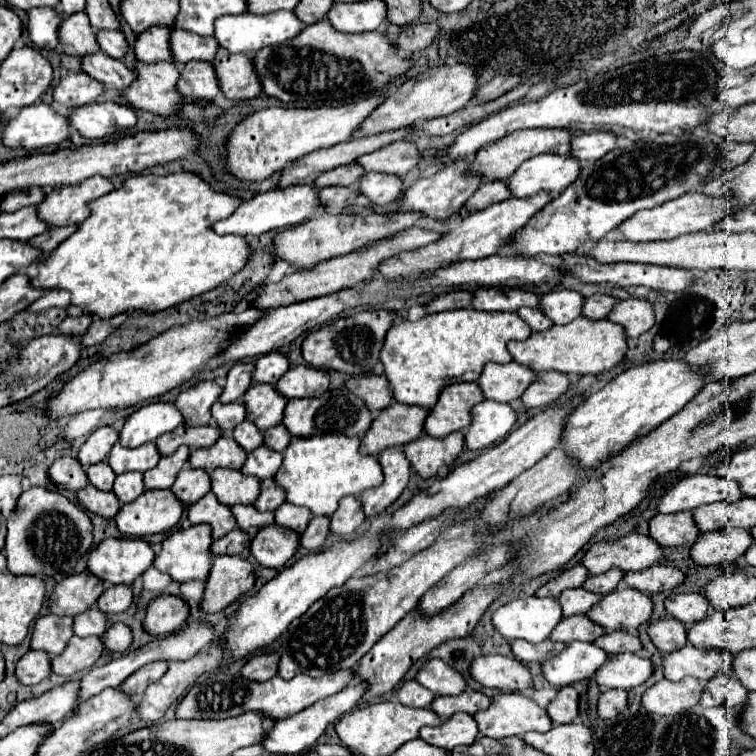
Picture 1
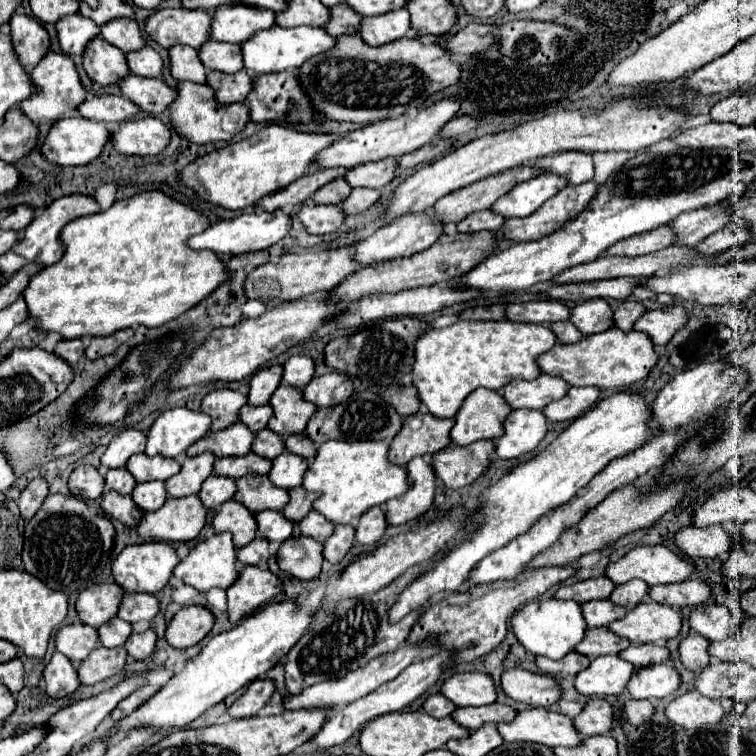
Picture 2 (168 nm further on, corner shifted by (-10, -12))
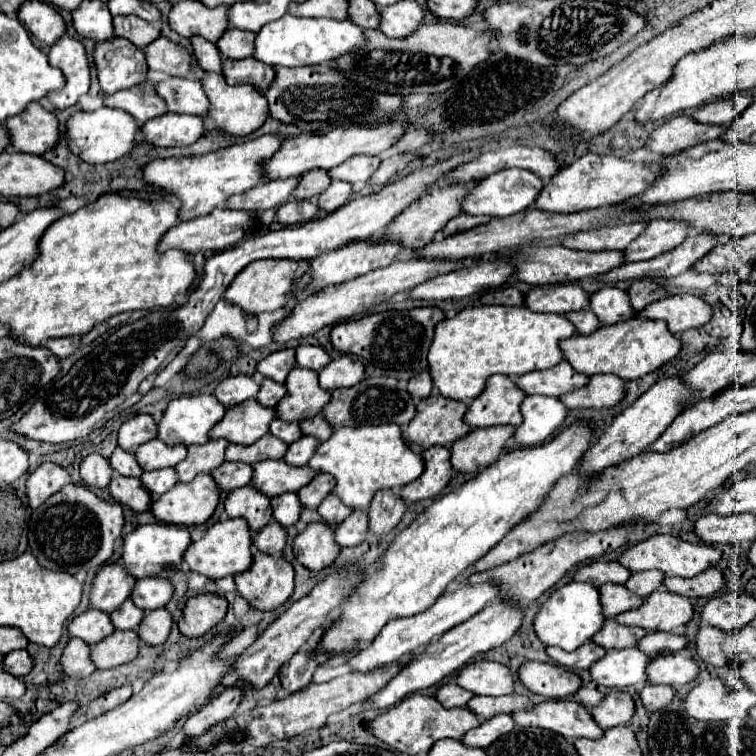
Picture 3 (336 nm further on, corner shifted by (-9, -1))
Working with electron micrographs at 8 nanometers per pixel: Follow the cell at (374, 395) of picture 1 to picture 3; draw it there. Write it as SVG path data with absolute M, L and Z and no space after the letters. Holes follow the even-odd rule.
M422 371L418 373L416 377L412 377L408 381L408 393L412 395L412 399L424 399L430 395L432 391L432 381L430 381L430 373L428 371Z

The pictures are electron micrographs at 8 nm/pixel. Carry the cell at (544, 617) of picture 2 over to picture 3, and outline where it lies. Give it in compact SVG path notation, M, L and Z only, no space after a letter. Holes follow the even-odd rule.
M568 583L550 593L550 597L540 605L534 617L534 633L544 645L558 645L564 651L574 651L602 627L604 615L598 599L598 589L586 583Z

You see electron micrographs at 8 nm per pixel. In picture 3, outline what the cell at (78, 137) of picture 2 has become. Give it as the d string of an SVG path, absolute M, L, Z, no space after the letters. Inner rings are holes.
M102 107L90 113L86 111L74 113L66 121L66 143L68 143L68 149L86 163L108 163L108 161L120 159L132 149L138 131L140 131L138 123L126 111Z

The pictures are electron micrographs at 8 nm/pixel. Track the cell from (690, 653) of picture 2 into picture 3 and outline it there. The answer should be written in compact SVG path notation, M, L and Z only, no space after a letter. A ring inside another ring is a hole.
M702 625L696 633L696 653L698 657L714 667L724 667L728 665L734 657L726 655L722 651L722 641L724 641L726 633L722 633L720 629L714 629L710 625Z

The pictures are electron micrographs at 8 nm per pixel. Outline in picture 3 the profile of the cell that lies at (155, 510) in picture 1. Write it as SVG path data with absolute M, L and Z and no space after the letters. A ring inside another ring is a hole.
M198 475L192 483L176 483L174 489L156 497L150 511L160 523L180 527L202 525L214 513L218 493L210 475Z

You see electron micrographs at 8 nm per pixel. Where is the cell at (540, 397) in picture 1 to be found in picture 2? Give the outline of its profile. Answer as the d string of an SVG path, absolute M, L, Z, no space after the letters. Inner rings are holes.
M569 388L567 396L547 404L547 408L543 408L543 414L551 422L575 420L577 416L585 414L589 408L597 404L599 394L601 394L599 388Z

